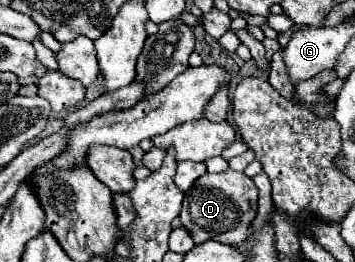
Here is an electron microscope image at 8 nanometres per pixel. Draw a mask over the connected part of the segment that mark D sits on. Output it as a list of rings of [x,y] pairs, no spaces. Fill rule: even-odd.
[[[226,169],[222,173],[204,173],[194,181],[194,185],[184,193],[184,203],[180,211],[182,225],[194,235],[194,241],[220,241],[224,245],[240,245],[250,235],[250,223],[256,217],[258,209],[258,189],[250,177],[240,171]],[[230,197],[246,197],[246,215],[236,207],[236,201]]]

